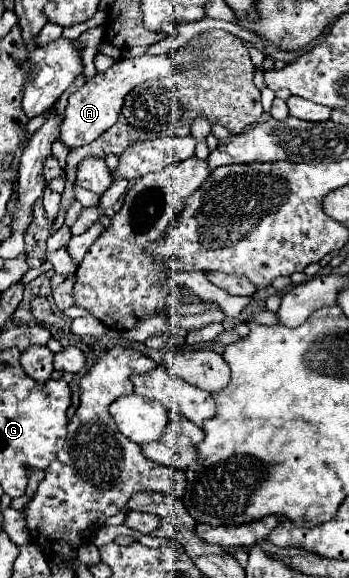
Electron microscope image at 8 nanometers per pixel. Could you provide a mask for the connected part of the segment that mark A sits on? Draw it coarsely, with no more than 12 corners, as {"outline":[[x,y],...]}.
{"outline":[[168,56],[122,58],[70,94],[60,128],[68,150],[94,142],[124,96],[172,74]]}

